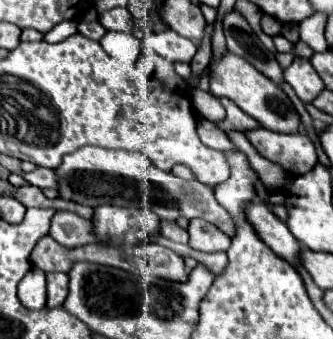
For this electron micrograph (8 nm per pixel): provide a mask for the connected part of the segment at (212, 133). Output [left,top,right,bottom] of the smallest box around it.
[198,120,234,152]

